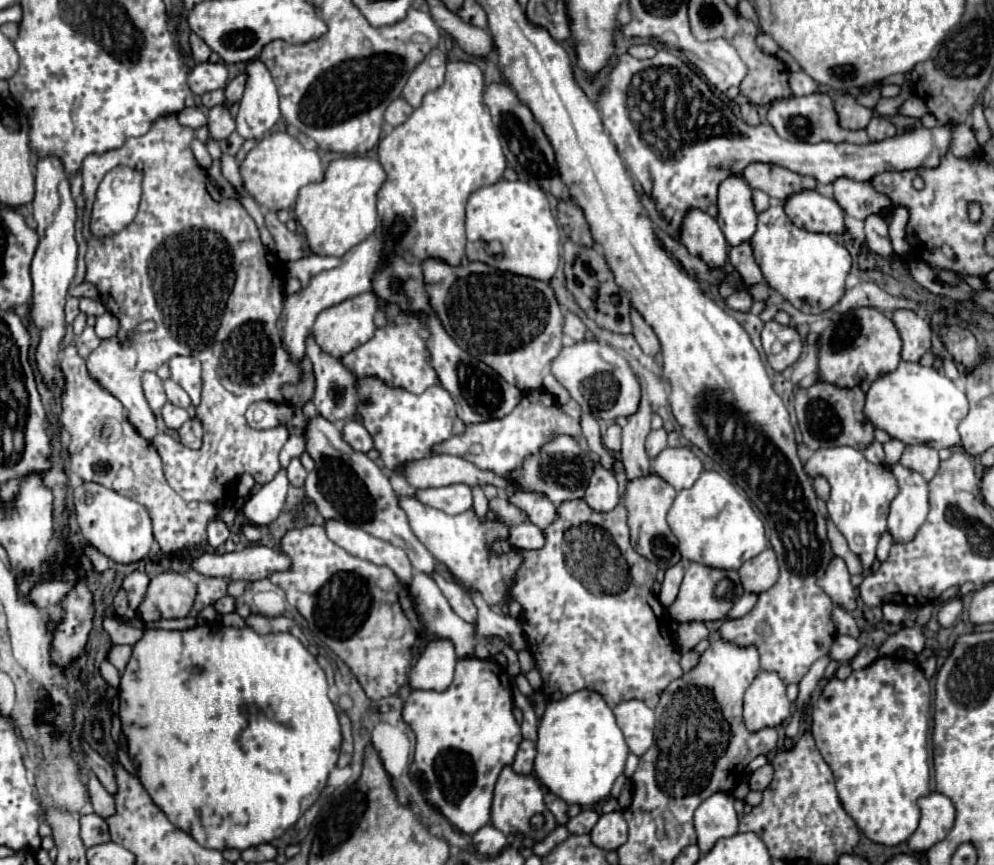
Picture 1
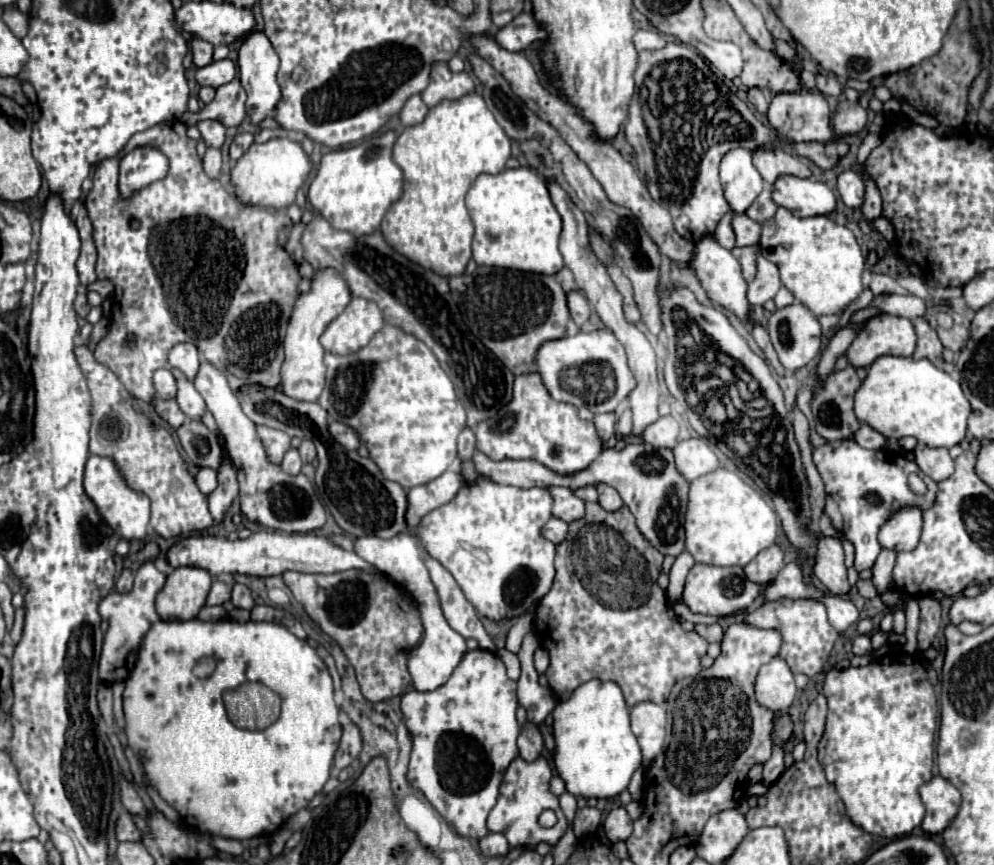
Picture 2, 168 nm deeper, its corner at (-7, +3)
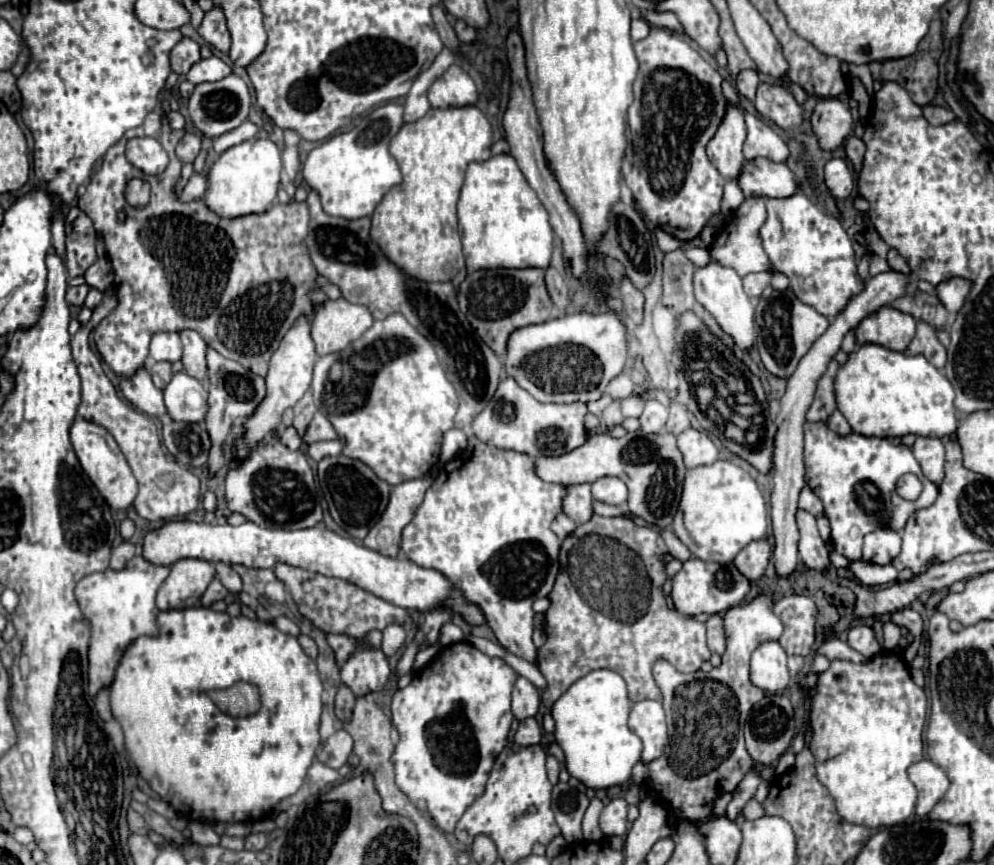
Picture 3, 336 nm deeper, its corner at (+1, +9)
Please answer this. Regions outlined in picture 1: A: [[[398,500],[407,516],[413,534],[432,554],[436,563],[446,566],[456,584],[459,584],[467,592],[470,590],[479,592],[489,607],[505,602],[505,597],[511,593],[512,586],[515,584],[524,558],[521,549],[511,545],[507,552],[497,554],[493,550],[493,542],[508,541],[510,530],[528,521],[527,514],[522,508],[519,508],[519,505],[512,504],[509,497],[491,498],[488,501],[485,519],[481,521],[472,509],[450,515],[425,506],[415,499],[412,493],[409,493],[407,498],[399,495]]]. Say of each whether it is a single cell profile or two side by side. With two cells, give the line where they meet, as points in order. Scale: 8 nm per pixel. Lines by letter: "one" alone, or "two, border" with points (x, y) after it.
A: one

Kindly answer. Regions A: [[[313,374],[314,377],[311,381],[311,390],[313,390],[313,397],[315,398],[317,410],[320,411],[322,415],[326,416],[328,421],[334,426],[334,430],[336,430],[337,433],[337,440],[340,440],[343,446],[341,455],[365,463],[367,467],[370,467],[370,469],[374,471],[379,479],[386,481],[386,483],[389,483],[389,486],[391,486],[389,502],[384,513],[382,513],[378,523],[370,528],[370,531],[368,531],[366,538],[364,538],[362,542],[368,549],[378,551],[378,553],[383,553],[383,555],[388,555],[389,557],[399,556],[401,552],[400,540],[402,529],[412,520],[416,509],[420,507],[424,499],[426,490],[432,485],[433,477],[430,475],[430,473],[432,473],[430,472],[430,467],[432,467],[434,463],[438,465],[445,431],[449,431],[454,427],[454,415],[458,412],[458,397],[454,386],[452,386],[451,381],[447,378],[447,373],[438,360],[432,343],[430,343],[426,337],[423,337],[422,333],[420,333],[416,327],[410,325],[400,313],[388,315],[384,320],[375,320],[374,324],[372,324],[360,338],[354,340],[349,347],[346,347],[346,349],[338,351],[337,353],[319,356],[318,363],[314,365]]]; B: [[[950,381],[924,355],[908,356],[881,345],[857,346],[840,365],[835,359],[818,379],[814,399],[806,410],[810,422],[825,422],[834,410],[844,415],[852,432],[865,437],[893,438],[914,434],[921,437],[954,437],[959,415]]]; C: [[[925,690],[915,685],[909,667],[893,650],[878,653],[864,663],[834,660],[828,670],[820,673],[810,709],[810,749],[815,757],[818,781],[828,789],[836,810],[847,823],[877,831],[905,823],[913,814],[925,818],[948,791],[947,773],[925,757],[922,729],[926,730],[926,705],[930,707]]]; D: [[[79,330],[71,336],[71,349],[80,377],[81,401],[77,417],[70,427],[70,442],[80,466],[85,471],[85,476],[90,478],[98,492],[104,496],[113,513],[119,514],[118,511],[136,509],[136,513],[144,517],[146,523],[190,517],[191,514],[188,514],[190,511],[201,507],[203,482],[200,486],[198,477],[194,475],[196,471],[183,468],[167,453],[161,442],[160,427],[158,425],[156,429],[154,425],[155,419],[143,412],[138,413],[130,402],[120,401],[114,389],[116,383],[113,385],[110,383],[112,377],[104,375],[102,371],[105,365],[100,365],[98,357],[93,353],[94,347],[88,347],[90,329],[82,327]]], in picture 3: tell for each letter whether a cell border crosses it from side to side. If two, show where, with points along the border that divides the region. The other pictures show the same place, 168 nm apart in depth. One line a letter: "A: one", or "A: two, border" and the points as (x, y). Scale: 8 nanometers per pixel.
A: two, border (429, 475), (422, 475), (391, 486)
B: two, border (840, 365), (833, 378), (833, 395), (837, 407)
C: two, border (924, 755), (921, 759), (912, 762), (906, 769), (907, 776), (916, 789), (915, 813)
D: two, border (77, 416), (101, 424), (119, 446), (137, 483), (137, 492), (131, 502), (132, 508)

